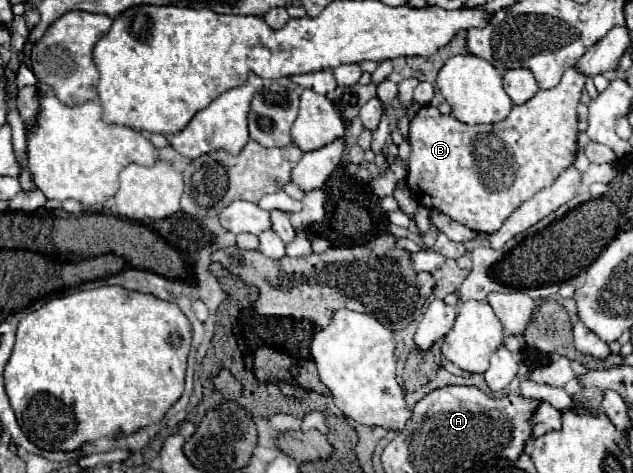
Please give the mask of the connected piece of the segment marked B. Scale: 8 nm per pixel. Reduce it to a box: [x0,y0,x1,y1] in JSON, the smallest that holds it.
[407,67,585,233]

